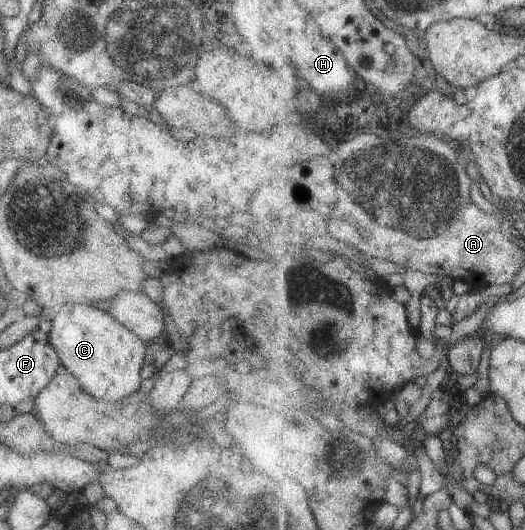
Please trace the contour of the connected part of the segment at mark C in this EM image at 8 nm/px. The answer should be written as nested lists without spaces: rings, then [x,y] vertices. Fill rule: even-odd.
[[[91,304],[61,305],[52,312],[49,319],[52,323],[47,333],[50,345],[54,347],[60,364],[74,376],[78,385],[82,387],[82,391],[86,391],[95,400],[100,399],[106,402],[124,399],[127,395],[137,392],[142,380],[140,369],[144,361],[145,345],[132,331],[120,325],[110,313],[99,310]]]

